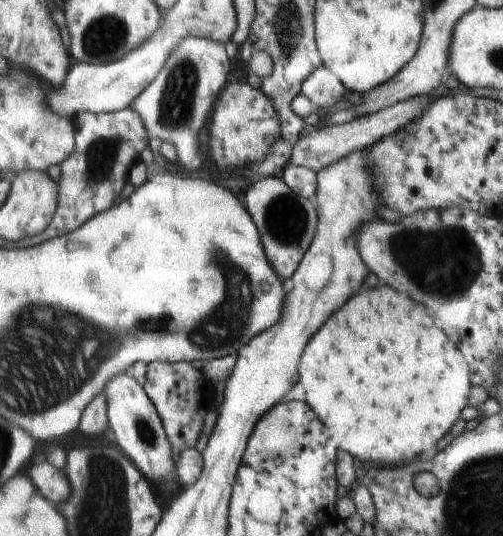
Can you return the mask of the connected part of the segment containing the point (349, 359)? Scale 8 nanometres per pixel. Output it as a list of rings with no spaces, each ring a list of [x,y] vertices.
[[[380,284],[376,288],[363,289],[350,299],[335,313],[329,321],[311,338],[306,352],[302,355],[298,363],[299,382],[305,391],[305,403],[314,410],[315,414],[328,432],[331,434],[330,443],[335,444],[337,449],[347,452],[352,458],[359,458],[362,462],[373,462],[373,464],[403,464],[403,462],[412,463],[419,458],[426,450],[431,449],[445,434],[451,429],[451,426],[462,418],[463,406],[467,406],[469,400],[469,390],[471,390],[471,378],[465,358],[457,350],[457,346],[447,338],[447,334],[437,328],[436,320],[431,316],[425,306],[413,302],[409,306],[409,296],[405,296],[401,291],[394,290],[393,287]]]

